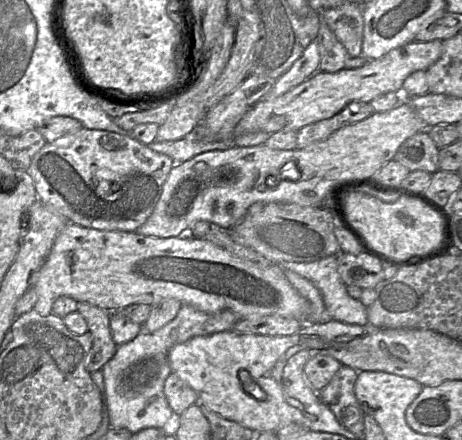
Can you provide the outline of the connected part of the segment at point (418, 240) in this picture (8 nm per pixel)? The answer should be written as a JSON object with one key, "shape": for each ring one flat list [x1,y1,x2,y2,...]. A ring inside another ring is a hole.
{"shape":[[353,191,345,196,344,208,349,222,356,228,361,240,385,259,423,257,446,245,445,217,421,200,402,196,394,202,386,203,375,194],[404,215,412,219,411,224,402,221]]}

